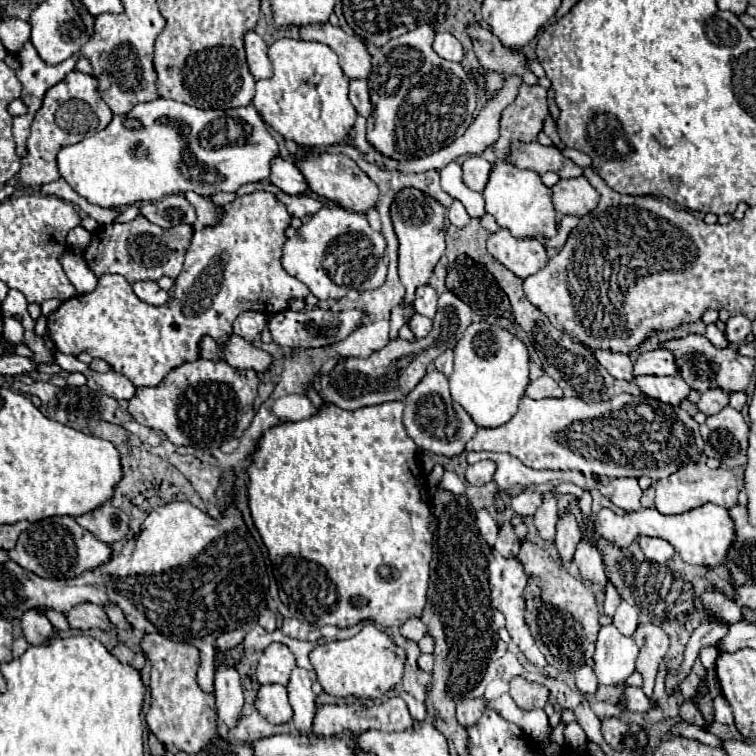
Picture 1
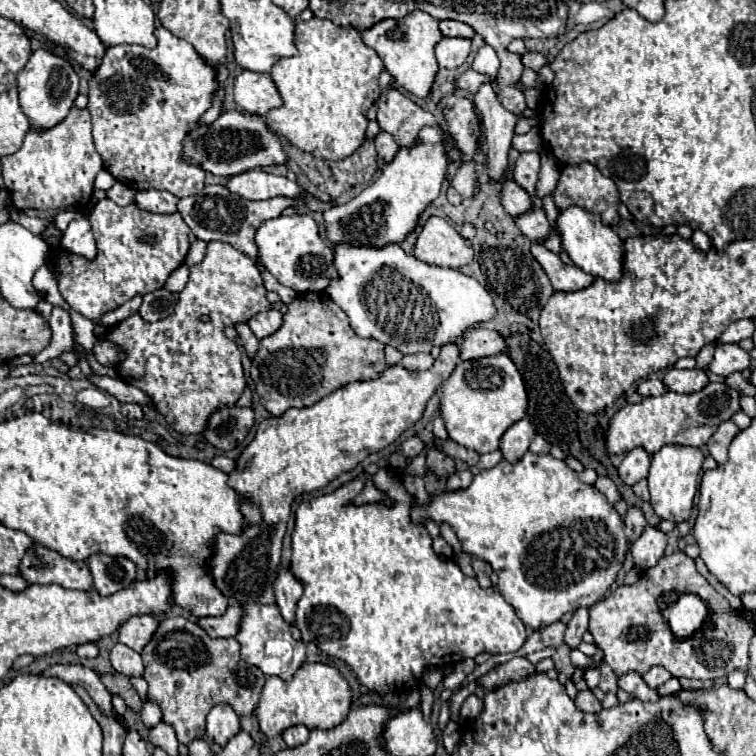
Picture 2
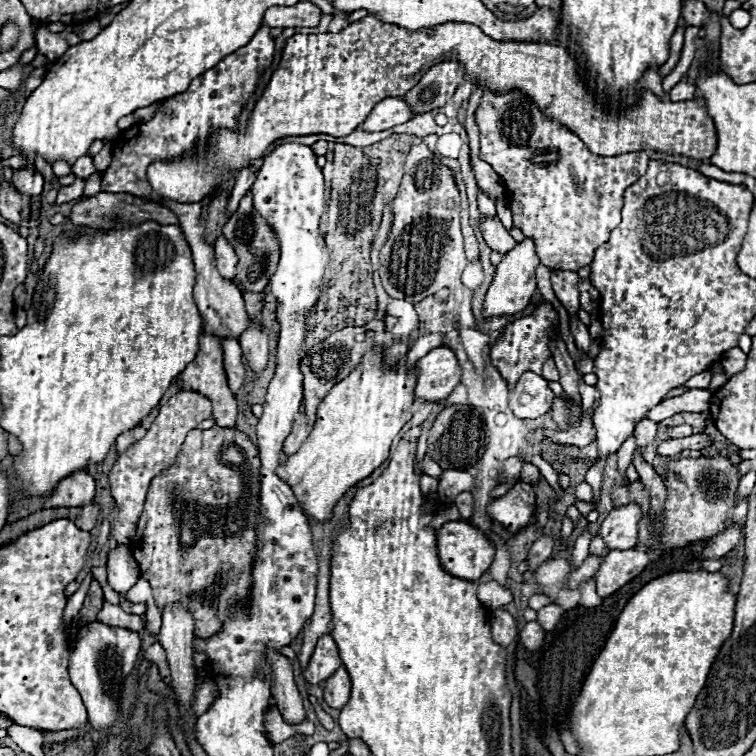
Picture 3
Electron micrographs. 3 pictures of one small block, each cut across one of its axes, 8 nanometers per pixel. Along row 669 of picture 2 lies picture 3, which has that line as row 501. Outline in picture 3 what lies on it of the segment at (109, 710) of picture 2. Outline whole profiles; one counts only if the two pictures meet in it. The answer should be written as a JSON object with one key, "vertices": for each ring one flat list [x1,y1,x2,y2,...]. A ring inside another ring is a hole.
{"vertices":[[76,470,62,478,46,502,46,508,86,506,94,498,94,480,84,470]]}

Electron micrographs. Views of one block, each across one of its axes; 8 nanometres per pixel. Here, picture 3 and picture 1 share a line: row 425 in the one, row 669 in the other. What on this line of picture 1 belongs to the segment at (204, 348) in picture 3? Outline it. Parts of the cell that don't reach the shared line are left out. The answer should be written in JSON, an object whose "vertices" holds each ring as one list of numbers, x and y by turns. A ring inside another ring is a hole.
{"vertices":[[218,666,214,676,214,698,218,720,228,728,234,728,244,706,242,682,234,666]]}

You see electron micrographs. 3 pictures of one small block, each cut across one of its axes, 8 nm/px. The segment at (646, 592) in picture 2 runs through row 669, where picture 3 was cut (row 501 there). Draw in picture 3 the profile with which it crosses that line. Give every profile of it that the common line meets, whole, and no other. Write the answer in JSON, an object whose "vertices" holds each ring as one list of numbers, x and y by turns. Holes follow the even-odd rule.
{"vertices":[[726,456,680,458,678,462,670,460,670,464,666,468,666,476,662,478,662,482,664,482,664,486,668,490,668,496,666,496,666,506,660,512,660,516,656,516,656,520,652,520,652,516,650,516,650,496,648,496,648,492,646,492,646,488,644,488,644,484,640,480,630,482,626,486,624,484,616,484,616,486,612,486,612,492,610,492,612,504,616,508,628,506,628,504,640,506,640,510,642,510,642,518,638,522,638,546,640,548,652,548,656,544,660,544,662,548,680,548,680,546,686,546,688,542,708,540,708,538,720,534,726,528,728,520,742,522,746,518,746,512,748,512,746,498,736,500,736,492,738,492,738,484,740,484,740,474,738,474,738,468]]}

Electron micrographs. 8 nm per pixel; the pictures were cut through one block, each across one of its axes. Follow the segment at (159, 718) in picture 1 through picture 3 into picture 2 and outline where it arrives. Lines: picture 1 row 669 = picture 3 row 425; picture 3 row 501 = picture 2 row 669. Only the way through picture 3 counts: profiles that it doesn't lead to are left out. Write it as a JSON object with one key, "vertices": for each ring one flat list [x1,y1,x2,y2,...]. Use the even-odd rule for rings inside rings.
{"vertices":[[114,644,114,648,110,650,110,662,116,672,128,678,140,678,144,674,144,662,140,654,124,644]]}

